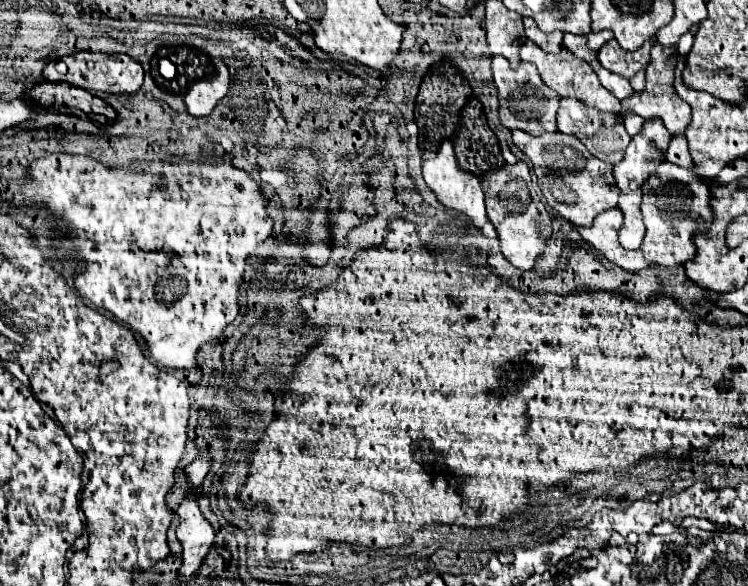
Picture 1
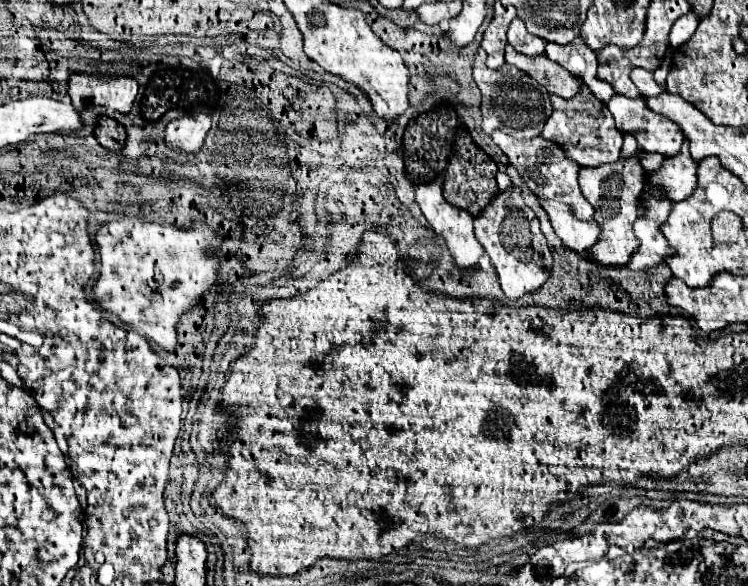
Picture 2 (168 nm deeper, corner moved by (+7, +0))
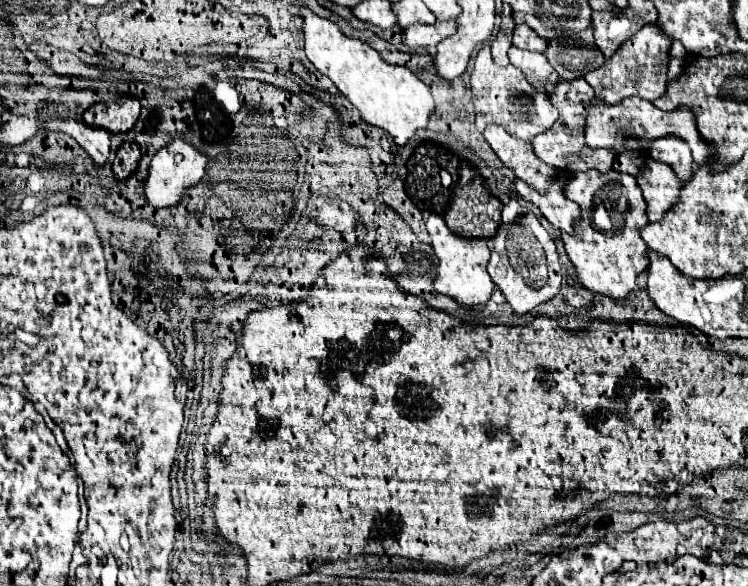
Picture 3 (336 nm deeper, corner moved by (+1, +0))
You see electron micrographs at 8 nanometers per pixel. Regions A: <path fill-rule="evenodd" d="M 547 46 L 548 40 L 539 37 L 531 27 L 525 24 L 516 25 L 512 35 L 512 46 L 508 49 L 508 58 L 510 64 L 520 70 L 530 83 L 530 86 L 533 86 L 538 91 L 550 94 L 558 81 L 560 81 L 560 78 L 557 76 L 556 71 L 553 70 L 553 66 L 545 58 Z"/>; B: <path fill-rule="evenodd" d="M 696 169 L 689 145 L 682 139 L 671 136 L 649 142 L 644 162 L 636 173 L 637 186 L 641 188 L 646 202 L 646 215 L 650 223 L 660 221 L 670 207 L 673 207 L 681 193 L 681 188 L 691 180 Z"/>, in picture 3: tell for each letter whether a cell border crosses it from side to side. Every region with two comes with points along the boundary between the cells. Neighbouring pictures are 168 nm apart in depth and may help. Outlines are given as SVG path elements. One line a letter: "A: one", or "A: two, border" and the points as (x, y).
A: two, border (512, 46), (528, 50), (544, 54)
B: two, border (645, 155), (664, 162), (681, 181), (685, 182)

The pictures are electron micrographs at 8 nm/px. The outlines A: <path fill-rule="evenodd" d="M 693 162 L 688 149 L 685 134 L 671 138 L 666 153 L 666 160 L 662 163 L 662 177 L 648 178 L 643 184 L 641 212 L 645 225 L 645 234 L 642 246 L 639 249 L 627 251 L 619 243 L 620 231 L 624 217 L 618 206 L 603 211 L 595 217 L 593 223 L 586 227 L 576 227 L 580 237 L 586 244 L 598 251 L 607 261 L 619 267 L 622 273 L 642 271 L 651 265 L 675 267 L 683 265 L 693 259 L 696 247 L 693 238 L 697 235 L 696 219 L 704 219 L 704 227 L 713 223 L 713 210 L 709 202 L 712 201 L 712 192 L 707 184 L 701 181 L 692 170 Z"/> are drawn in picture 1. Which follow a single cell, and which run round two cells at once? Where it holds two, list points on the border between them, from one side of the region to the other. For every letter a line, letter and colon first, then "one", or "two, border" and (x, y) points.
A: two, border (665, 161), (667, 160), (691, 169)

